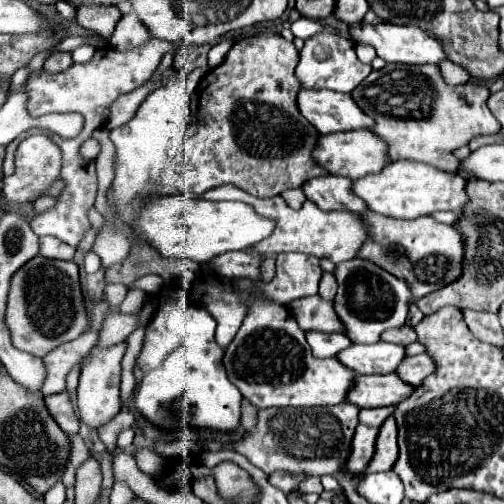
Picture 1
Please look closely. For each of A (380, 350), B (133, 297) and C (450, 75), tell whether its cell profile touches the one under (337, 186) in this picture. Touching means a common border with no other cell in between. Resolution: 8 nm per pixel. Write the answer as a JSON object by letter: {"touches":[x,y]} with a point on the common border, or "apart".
{"A":"apart","B":"apart","C":"apart"}

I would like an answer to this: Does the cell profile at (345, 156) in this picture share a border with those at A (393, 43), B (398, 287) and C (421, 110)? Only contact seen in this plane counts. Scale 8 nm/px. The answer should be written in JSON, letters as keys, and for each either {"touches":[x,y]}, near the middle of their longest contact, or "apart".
{"A":"apart","B":"apart","C":{"touches":[384,141]}}

